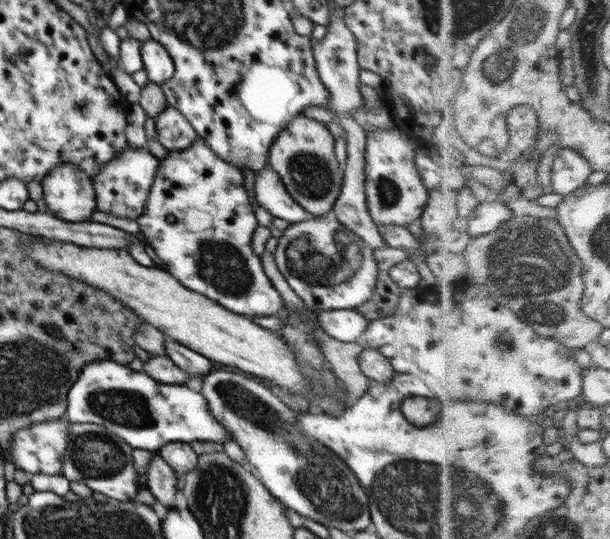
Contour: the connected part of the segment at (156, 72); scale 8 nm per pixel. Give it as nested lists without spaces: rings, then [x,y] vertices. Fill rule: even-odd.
[[[152,38],[142,42],[141,55],[149,82],[161,84],[174,76],[175,64],[160,42]]]

